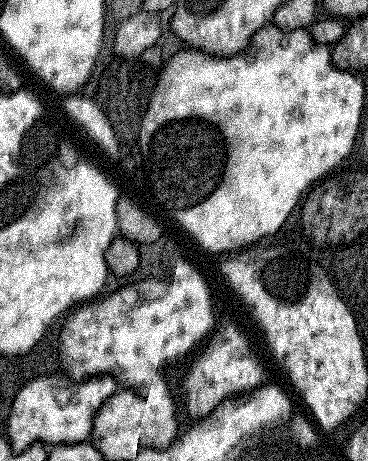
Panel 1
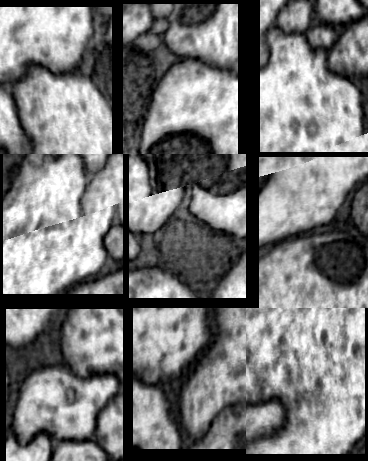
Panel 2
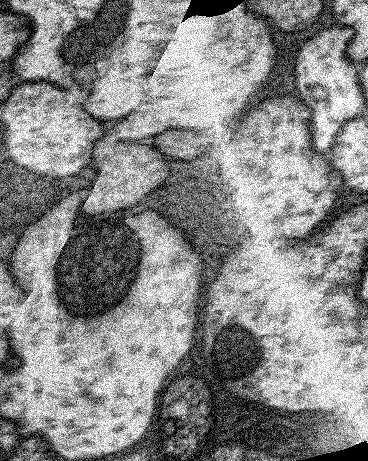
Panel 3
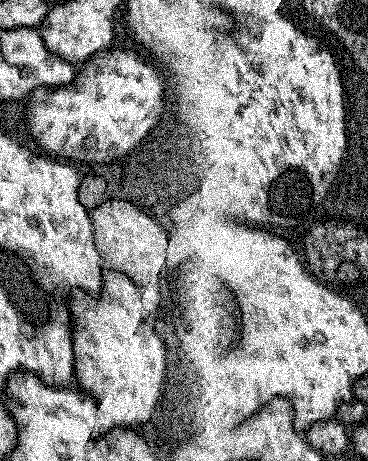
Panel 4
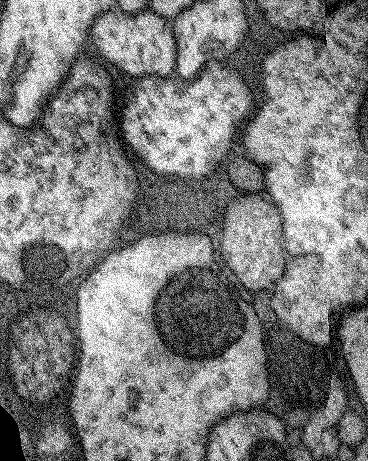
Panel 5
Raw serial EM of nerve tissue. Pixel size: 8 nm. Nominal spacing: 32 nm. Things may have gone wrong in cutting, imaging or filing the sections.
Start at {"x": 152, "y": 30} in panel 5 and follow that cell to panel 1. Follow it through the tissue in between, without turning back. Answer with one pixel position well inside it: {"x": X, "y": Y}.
{"x": 127, "y": 430}

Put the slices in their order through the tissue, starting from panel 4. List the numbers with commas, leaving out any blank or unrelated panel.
4, 2, 3, 1, 5

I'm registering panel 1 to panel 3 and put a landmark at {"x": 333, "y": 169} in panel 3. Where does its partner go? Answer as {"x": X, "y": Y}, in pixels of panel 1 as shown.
{"x": 133, "y": 391}

